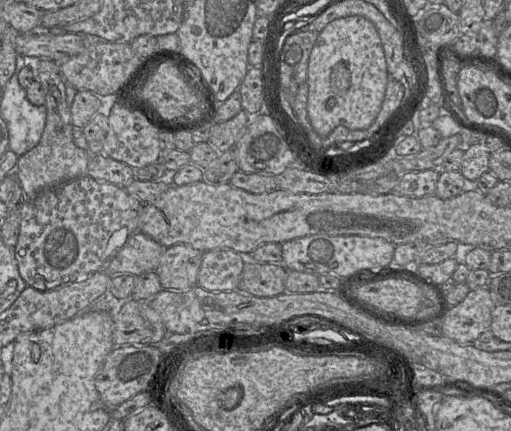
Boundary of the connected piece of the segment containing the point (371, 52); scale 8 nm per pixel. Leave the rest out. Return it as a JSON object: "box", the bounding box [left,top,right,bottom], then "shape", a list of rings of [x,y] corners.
{"box":[307,16,388,136],"shape":[[[362,16],[331,21],[319,33],[308,62],[307,111],[314,131],[327,136],[338,126],[364,130],[377,118],[388,82],[386,58],[376,27]]]}

